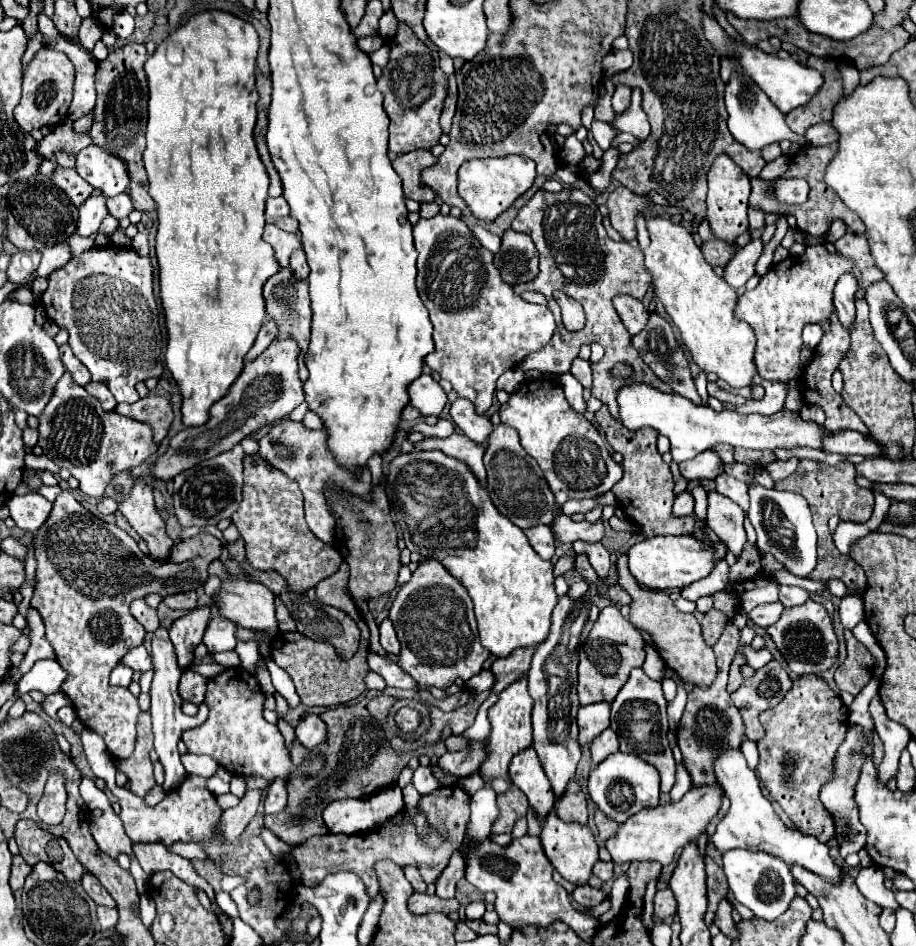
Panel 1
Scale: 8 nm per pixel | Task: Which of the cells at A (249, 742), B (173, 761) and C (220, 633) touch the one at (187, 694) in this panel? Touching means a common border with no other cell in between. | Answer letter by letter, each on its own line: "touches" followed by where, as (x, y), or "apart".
A: touches (206, 690)
B: touches (177, 688)
C: apart

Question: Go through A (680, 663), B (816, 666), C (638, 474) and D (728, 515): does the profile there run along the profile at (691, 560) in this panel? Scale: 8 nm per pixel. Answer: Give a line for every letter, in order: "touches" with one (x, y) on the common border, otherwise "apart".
A: touches (637, 581)
B: apart
C: touches (669, 534)
D: touches (725, 542)

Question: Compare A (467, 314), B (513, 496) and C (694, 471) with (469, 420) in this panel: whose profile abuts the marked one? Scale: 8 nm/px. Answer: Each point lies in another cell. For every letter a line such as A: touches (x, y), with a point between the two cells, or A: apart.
A: touches (473, 403)
B: touches (488, 436)
C: apart

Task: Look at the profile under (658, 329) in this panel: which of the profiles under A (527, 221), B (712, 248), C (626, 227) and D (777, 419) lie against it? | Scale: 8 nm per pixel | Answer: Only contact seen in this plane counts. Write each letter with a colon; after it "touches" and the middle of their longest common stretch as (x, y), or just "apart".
A: touches (650, 366)
B: apart
C: apart
D: touches (684, 397)

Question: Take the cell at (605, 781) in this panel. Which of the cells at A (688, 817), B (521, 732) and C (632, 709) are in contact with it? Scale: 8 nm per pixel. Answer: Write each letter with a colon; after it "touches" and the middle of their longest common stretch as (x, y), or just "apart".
A: touches (639, 811)
B: apart
C: touches (648, 763)

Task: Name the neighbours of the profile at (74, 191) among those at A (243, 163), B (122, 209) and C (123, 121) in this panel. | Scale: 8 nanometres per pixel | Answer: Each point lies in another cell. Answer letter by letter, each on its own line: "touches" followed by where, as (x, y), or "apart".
A: apart
B: apart
C: apart

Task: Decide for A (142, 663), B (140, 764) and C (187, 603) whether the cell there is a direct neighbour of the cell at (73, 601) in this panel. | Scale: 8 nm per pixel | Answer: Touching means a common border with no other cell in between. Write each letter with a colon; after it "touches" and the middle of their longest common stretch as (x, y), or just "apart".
A: touches (129, 651)
B: touches (136, 722)
C: touches (180, 592)

